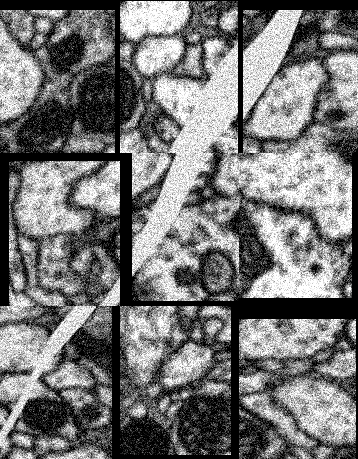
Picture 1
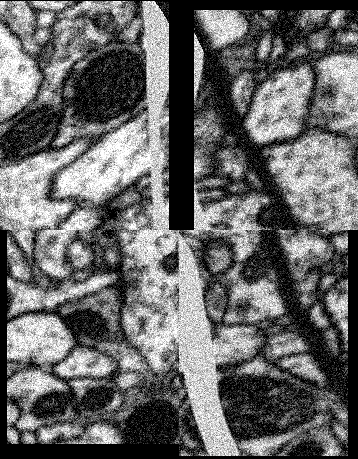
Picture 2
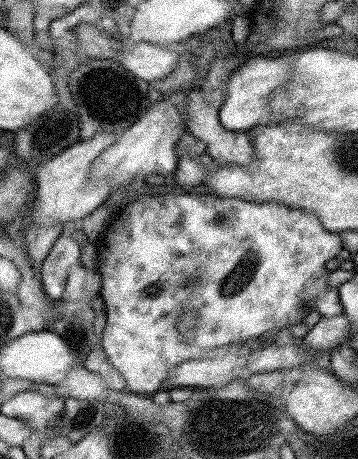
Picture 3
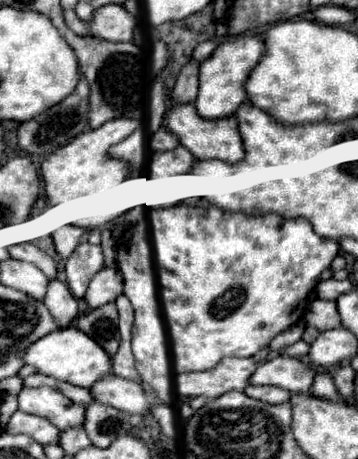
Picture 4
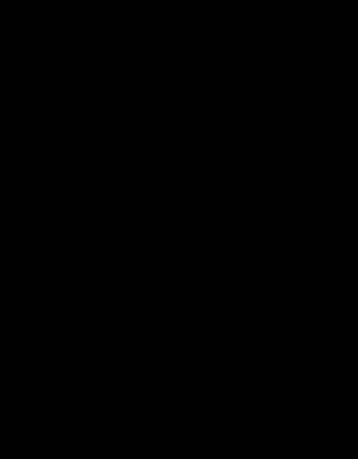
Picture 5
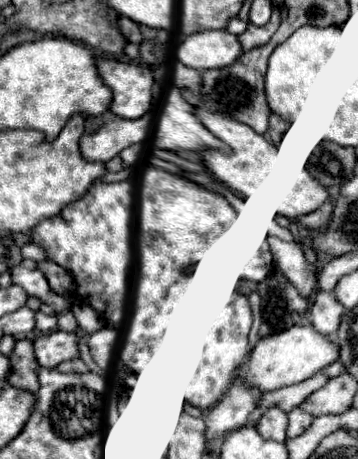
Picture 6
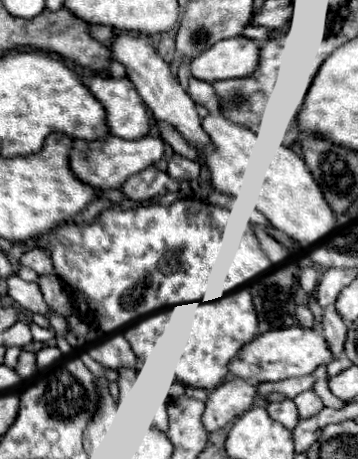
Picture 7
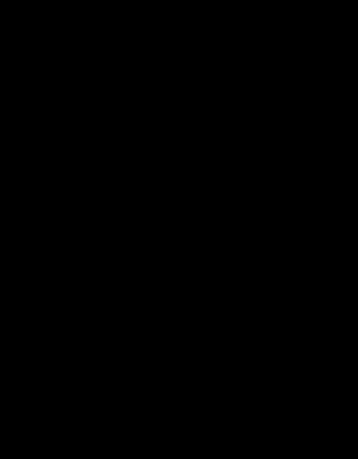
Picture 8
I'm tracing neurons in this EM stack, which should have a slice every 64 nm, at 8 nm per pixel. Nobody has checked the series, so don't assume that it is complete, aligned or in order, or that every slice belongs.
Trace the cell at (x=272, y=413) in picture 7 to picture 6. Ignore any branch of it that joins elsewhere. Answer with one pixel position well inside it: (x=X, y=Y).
(x=272, y=425)

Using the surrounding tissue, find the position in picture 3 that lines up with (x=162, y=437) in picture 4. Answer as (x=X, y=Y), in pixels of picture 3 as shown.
(x=128, y=425)

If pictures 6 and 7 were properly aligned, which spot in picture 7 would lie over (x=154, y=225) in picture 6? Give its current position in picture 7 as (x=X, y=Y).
(x=194, y=257)

